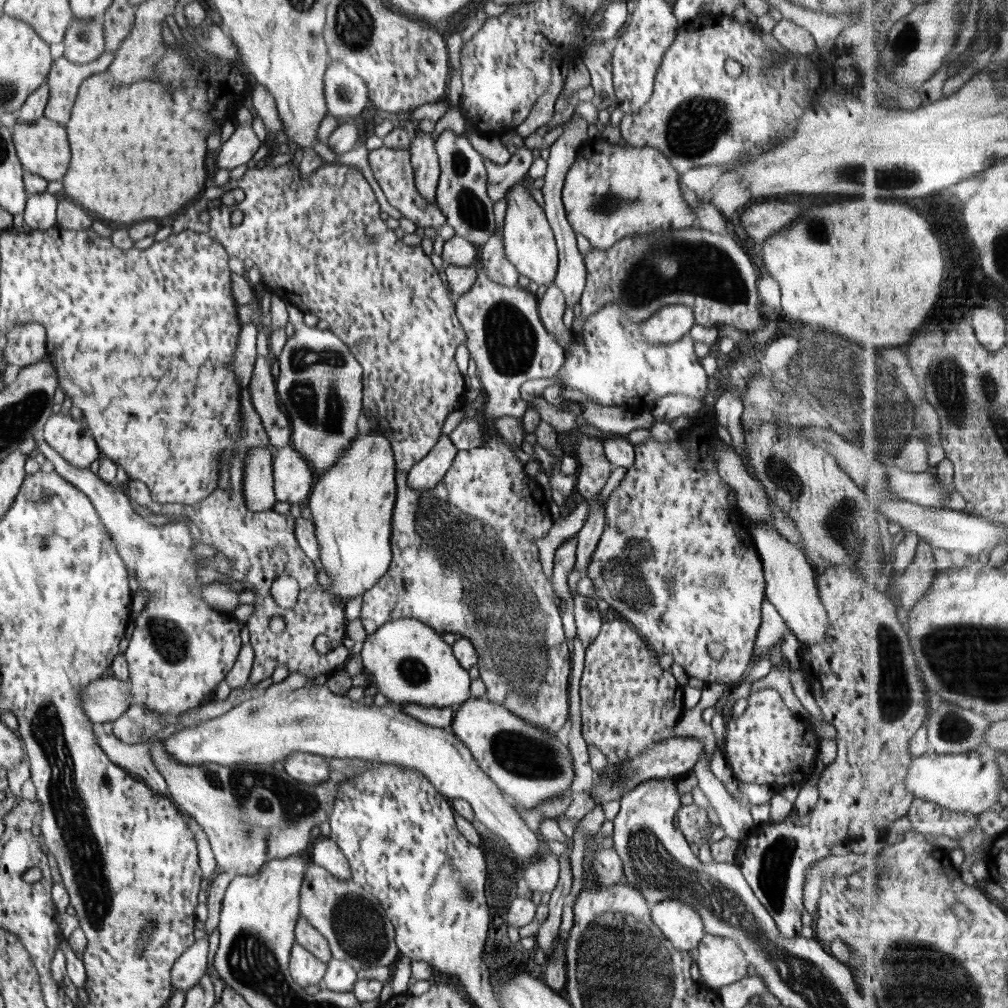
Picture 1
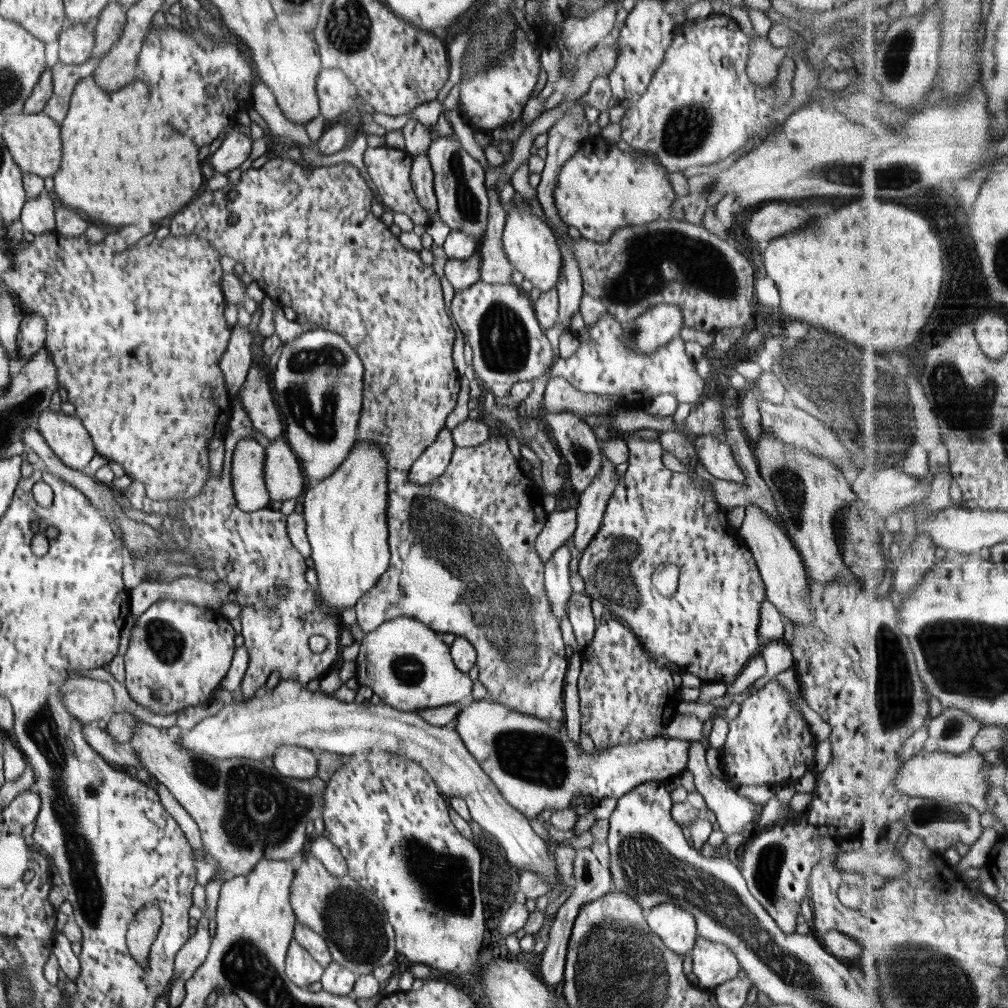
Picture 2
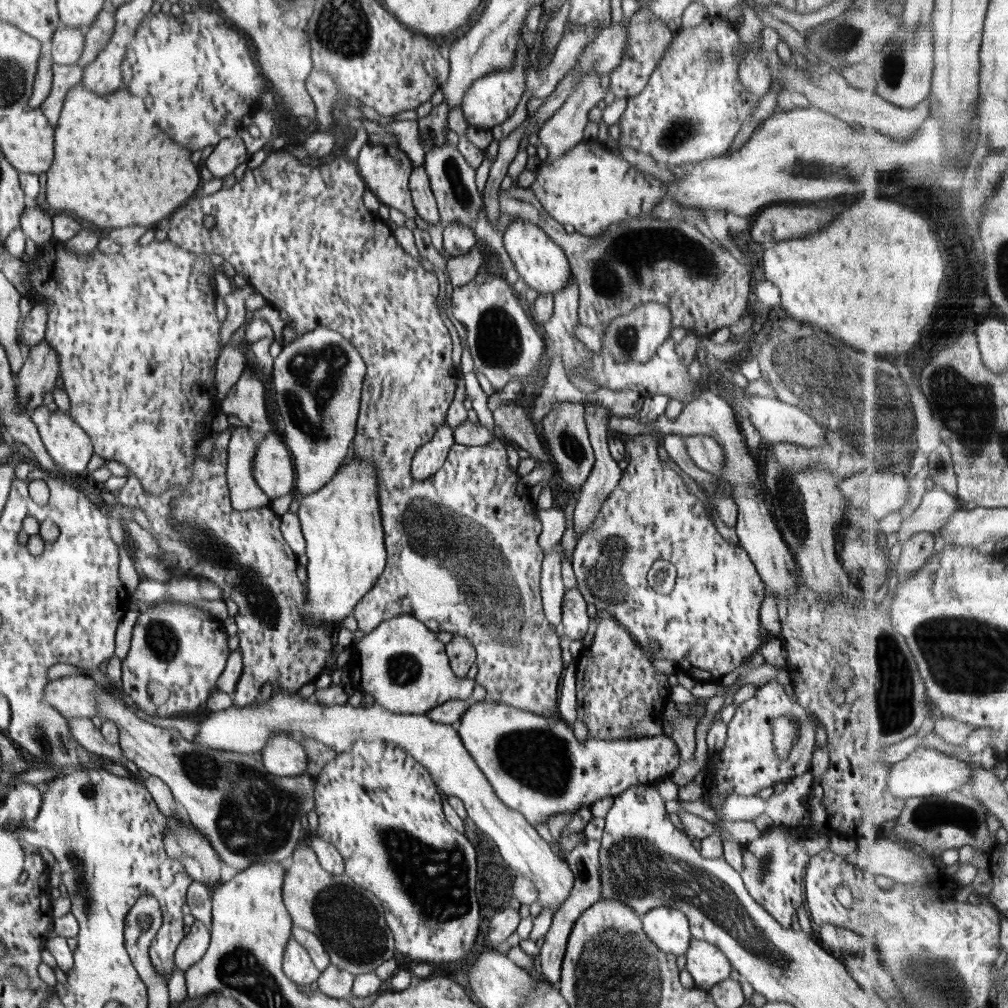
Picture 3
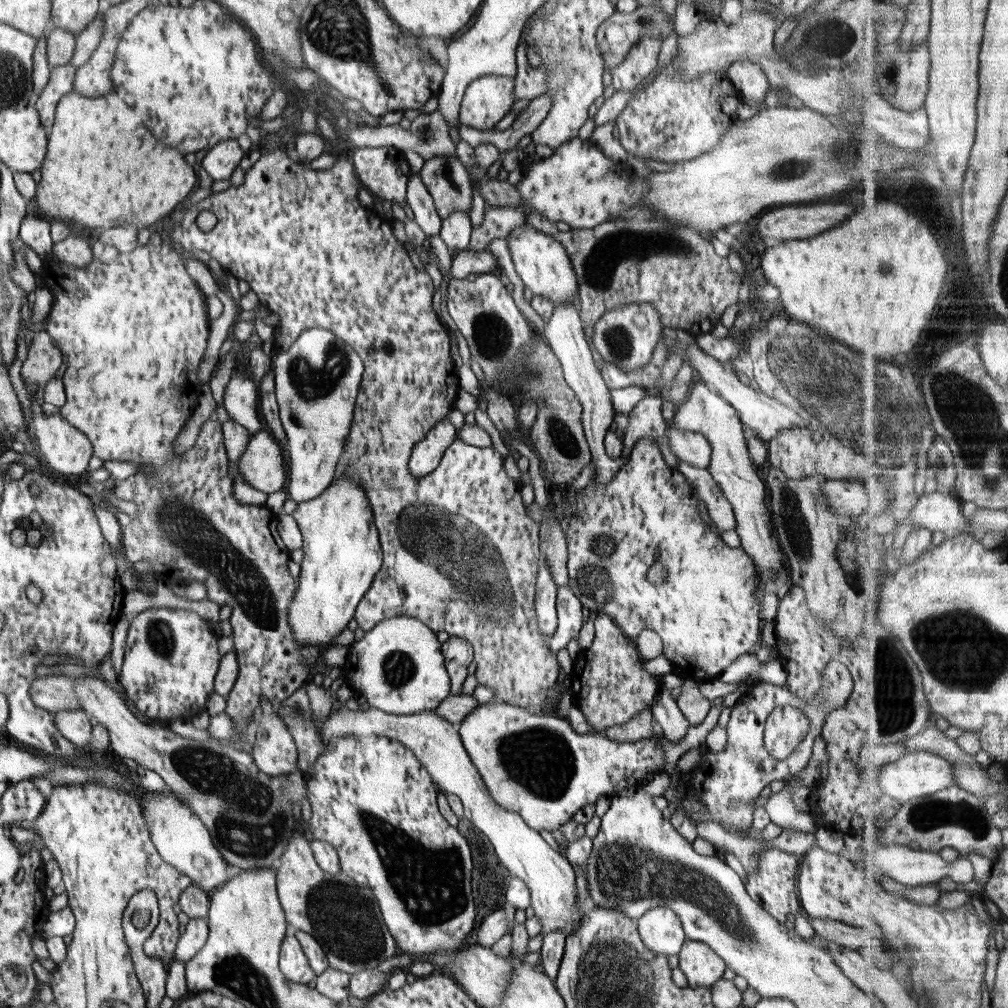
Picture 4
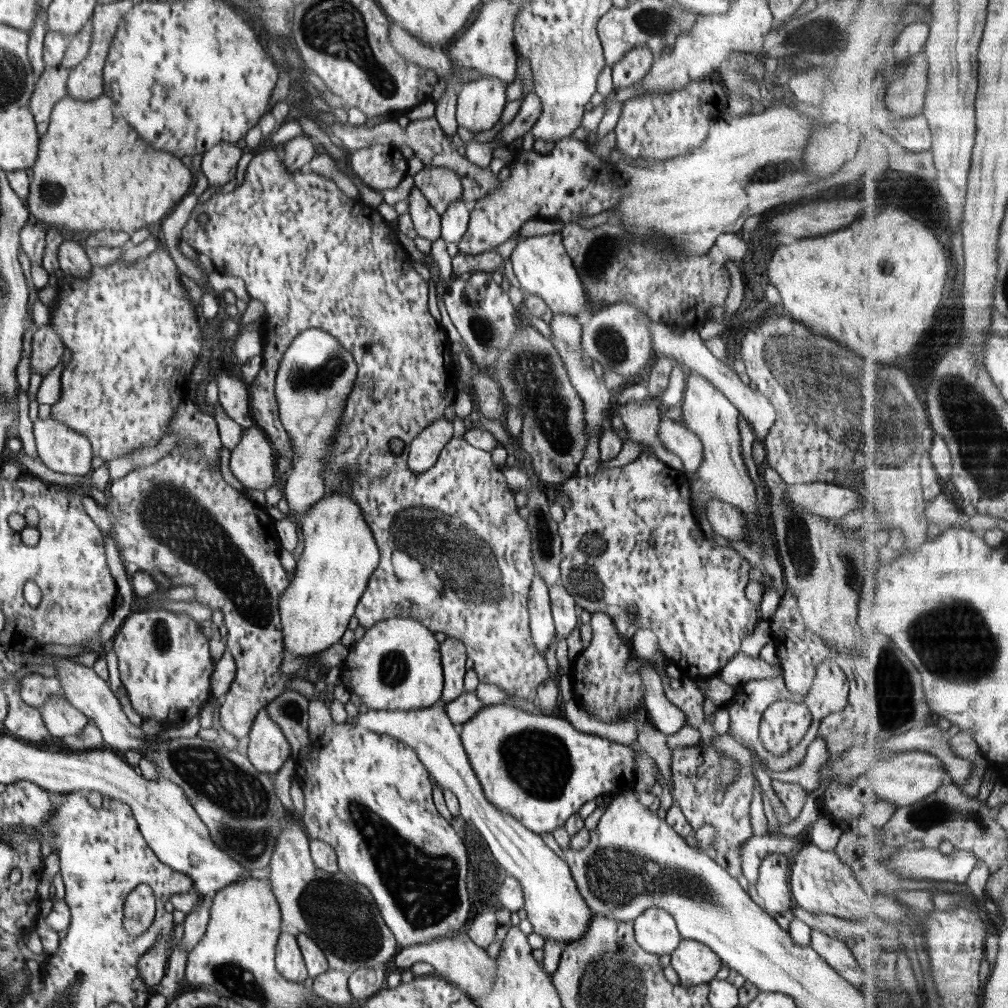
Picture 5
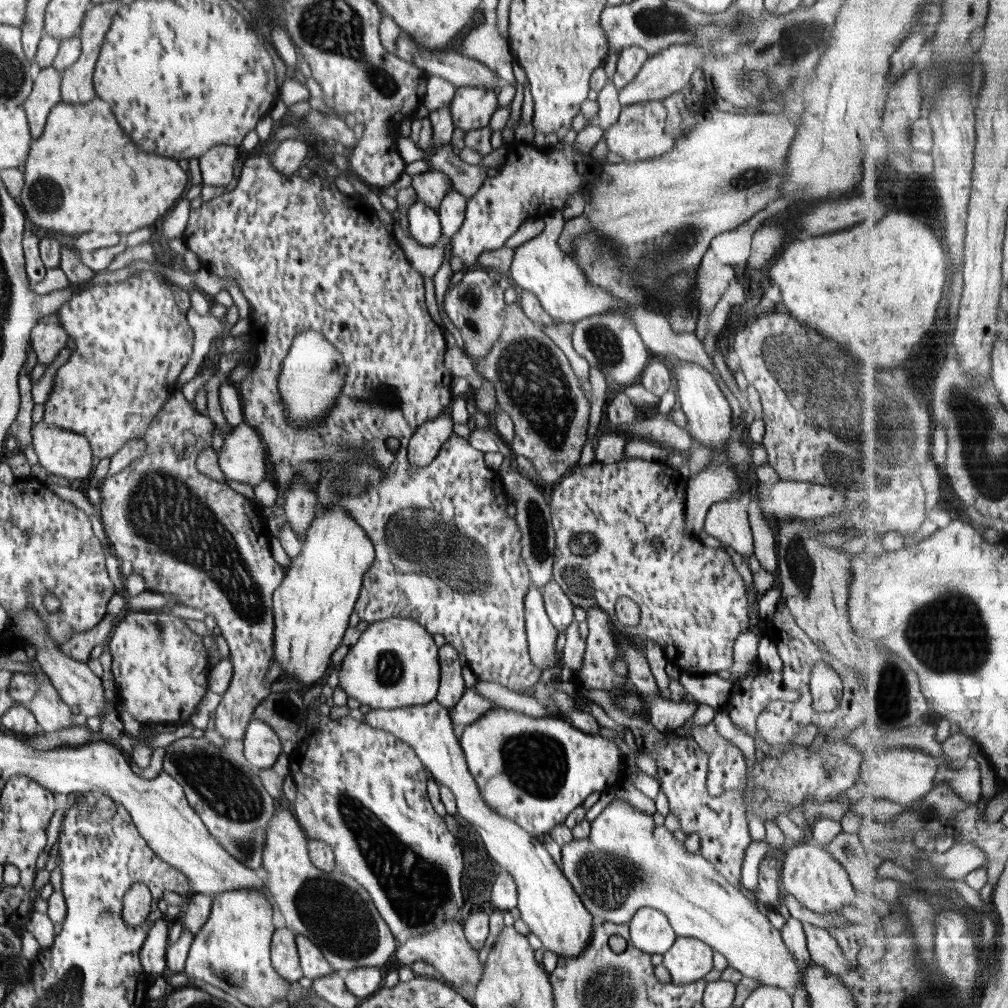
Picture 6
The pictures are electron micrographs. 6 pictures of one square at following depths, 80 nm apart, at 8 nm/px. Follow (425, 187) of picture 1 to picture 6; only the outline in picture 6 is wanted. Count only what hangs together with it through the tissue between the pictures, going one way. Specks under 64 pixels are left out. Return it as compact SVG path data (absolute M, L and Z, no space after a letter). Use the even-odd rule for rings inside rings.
M417 200L410 206L407 217L410 237L425 247L433 247L438 242L442 232L437 211Z

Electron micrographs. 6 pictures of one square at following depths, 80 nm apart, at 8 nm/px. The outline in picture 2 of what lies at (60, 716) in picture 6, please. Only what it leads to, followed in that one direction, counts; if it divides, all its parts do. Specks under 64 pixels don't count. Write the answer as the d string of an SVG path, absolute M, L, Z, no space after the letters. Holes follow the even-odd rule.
M96 721L83 723L83 733L90 746L103 756L106 762L115 767L125 769L128 766L141 768L138 753L129 742L115 741L104 729L100 729Z

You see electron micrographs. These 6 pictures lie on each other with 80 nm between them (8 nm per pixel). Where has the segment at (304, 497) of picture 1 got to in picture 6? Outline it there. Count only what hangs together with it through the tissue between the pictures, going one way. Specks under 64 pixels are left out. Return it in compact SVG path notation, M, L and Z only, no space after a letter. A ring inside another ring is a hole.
M244 422L234 426L232 433L224 437L218 466L227 479L252 487L269 480L264 444L257 432Z

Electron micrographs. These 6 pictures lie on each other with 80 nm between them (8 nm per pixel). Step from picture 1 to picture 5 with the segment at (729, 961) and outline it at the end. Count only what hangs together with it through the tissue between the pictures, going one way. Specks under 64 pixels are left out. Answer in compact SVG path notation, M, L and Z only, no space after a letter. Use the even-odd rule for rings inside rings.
M683 939L672 952L671 965L682 987L709 984L722 966L721 959L706 944Z

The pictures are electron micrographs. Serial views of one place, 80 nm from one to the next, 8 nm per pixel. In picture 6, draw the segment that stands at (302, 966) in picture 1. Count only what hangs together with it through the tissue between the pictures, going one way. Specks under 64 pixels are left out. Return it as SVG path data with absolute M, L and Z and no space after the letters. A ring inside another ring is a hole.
M290 929L274 931L270 941L270 958L278 975L290 984L302 979L302 967L295 942L296 934Z

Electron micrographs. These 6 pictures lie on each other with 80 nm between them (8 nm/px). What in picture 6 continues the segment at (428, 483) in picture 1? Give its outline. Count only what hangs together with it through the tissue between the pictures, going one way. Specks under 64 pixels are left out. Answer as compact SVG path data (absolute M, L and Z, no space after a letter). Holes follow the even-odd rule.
M441 413L438 418L422 423L410 438L407 460L410 465L426 467L434 461L438 450L452 437L453 418Z

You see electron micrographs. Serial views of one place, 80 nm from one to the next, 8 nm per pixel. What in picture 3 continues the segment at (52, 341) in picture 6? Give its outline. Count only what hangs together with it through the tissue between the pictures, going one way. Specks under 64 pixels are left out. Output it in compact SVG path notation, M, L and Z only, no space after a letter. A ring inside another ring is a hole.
M45 341L30 347L28 360L17 374L17 399L21 408L30 414L42 405L42 397L56 386L59 375L57 352Z

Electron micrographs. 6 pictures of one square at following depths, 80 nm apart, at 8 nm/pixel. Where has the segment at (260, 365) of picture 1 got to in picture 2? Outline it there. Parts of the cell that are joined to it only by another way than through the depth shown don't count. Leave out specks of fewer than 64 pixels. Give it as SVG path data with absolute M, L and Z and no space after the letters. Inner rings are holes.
M258 364L248 371L246 380L239 390L240 400L251 418L257 434L264 442L284 437L281 414L276 407L268 376Z

